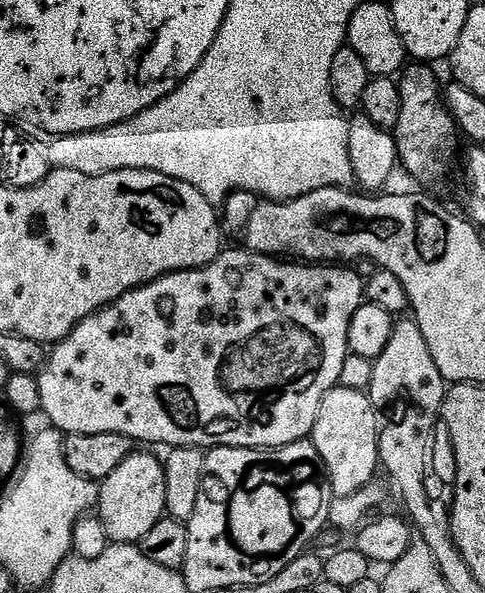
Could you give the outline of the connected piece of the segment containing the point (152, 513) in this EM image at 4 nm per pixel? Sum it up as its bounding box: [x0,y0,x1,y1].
[97,451,167,545]

